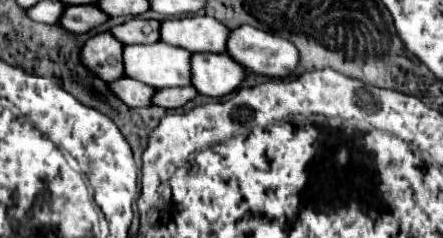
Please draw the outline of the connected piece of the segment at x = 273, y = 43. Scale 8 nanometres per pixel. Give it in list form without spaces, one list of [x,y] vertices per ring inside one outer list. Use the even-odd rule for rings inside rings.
[[[239,26],[237,30],[231,30],[229,42],[227,42],[227,54],[237,64],[241,64],[247,72],[255,72],[255,74],[263,74],[263,76],[271,76],[271,78],[285,78],[287,74],[291,74],[295,70],[295,66],[299,62],[297,48],[289,40],[263,32],[253,26]]]

